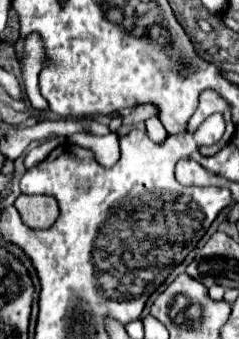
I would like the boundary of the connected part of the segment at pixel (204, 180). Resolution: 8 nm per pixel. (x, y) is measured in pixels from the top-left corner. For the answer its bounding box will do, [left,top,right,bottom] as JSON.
[175,159,223,187]

